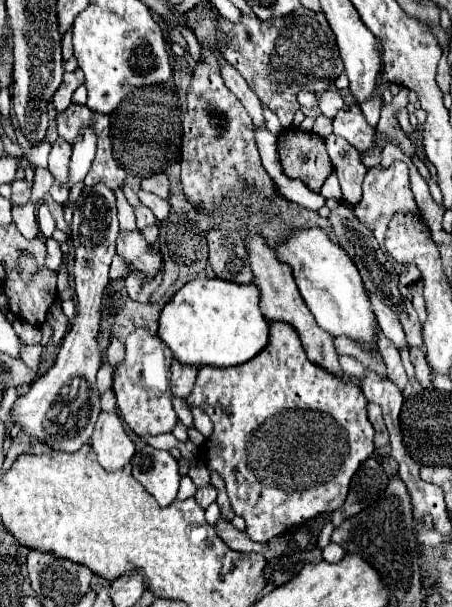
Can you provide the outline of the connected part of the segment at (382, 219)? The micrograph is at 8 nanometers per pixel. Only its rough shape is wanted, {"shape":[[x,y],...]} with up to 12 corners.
{"shape":[[403,161],[371,167],[359,221],[383,245],[393,215],[417,213]]}

